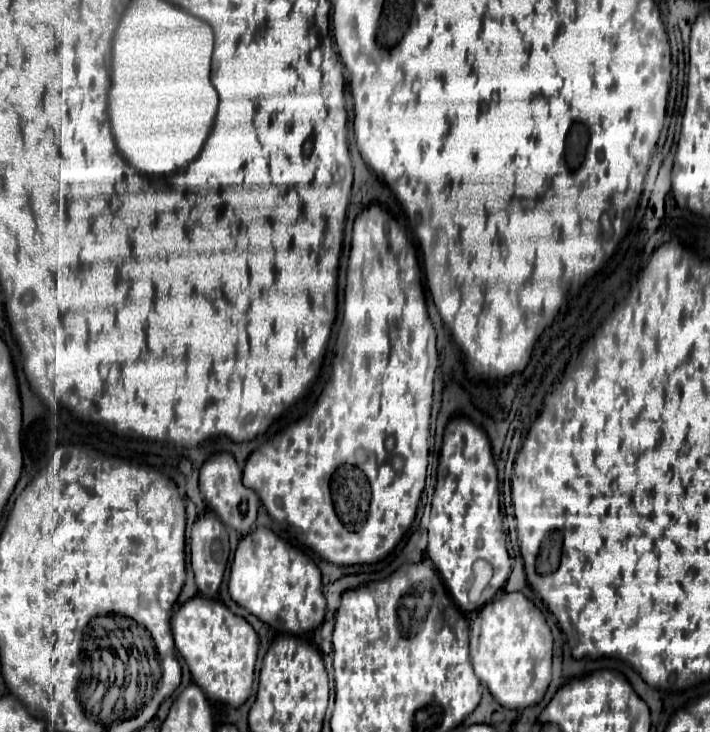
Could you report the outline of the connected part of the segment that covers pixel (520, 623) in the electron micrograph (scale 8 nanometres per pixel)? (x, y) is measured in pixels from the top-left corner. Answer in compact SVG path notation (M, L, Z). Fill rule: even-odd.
M505 593L487 603L471 623L471 659L473 669L479 681L489 689L493 699L505 709L523 711L531 705L537 705L551 683L551 657L553 657L553 637L543 613L523 595L523 593Z

